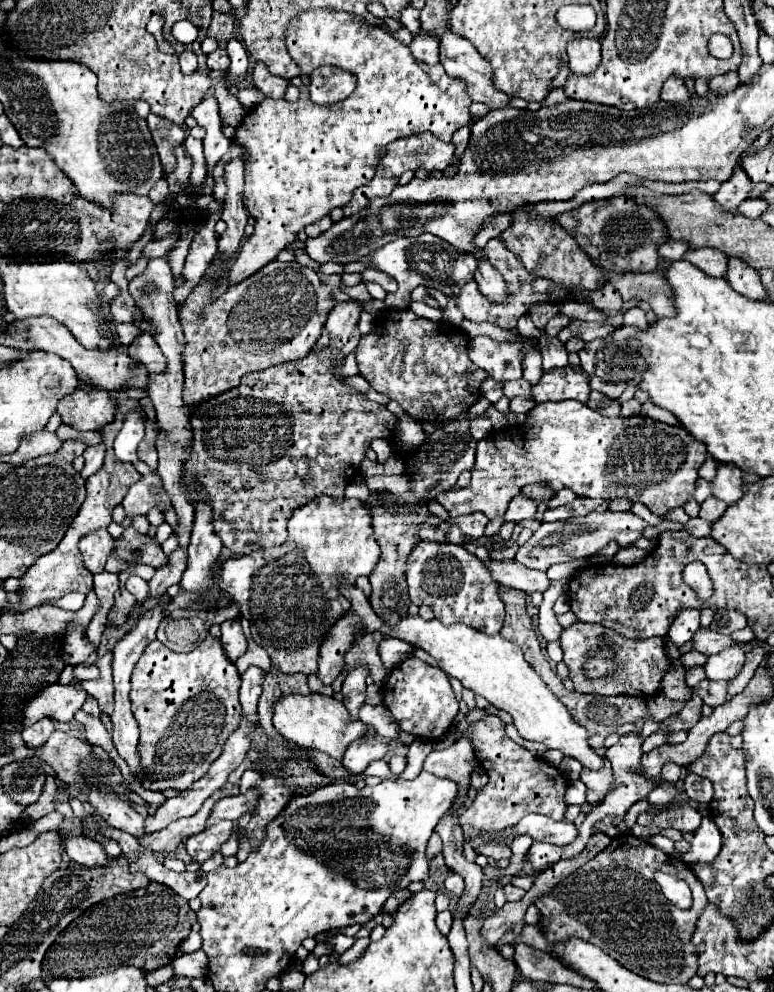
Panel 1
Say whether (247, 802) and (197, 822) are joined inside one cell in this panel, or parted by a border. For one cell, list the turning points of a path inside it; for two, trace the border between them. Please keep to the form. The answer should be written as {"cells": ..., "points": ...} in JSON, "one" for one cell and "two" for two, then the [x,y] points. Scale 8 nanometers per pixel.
{"cells":"two","points":[[206,828],[206,821],[212,814],[214,807],[218,804],[218,801],[238,793]]}

